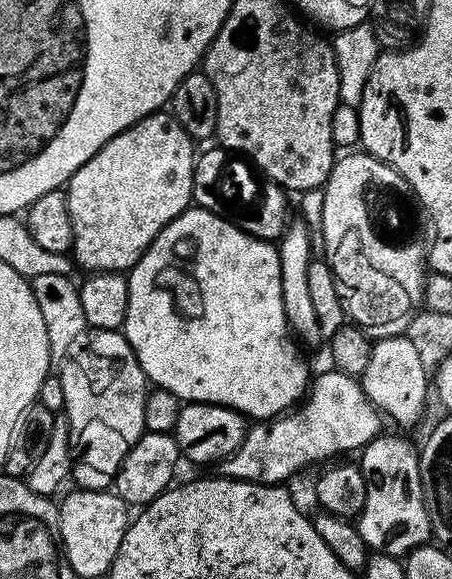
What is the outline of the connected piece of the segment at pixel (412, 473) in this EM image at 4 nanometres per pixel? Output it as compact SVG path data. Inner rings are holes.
M380 434L361 451L366 492L364 510L356 518L361 537L374 552L403 557L431 539L430 519L420 478L418 452L400 436Z

